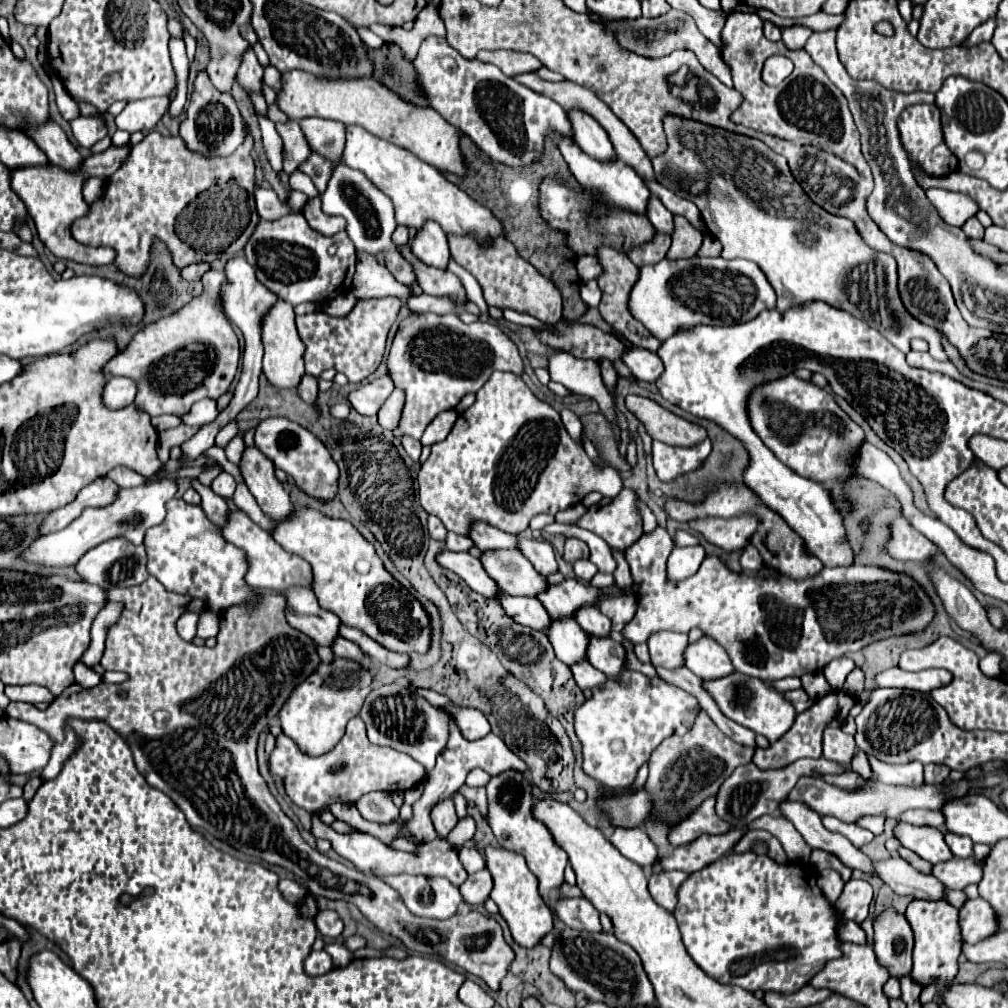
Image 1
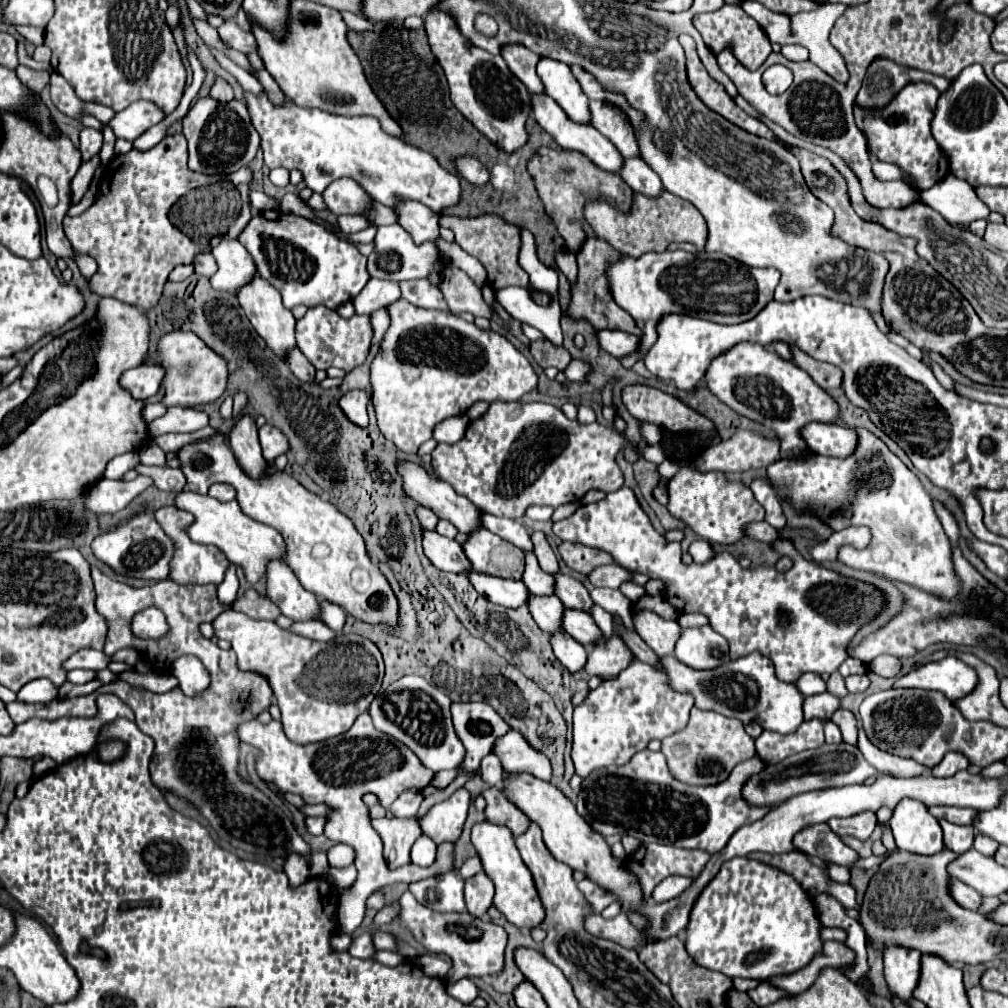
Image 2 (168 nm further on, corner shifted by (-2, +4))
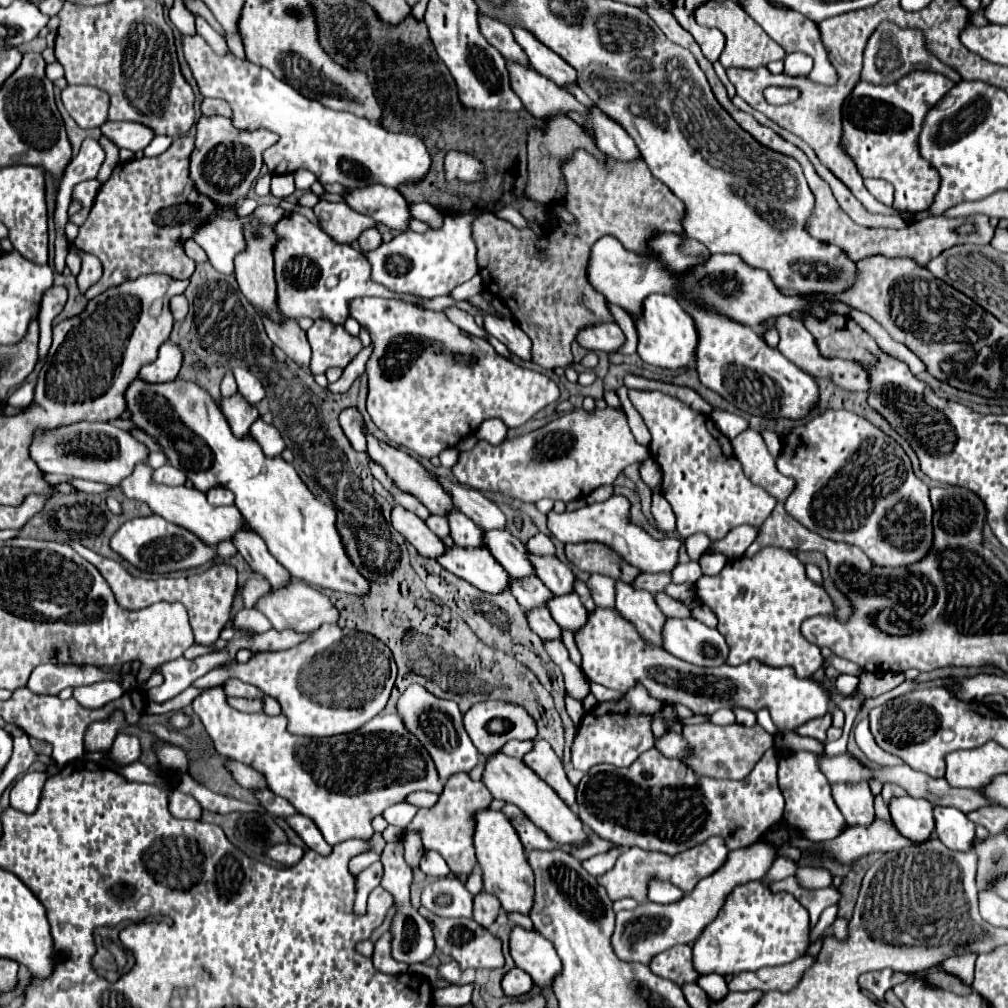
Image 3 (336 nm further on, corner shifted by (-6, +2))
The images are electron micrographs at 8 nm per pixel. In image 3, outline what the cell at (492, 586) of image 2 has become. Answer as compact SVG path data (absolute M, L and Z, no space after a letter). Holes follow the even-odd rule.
M448 547L446 553L442 553L442 557L438 557L436 561L450 573L476 585L480 591L500 593L508 589L508 573L502 569L502 565L498 565L498 561L494 561L490 551L484 547Z

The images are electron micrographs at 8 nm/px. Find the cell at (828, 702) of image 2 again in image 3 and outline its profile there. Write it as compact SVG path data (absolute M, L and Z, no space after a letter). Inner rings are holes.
M828 713L826 717L808 721L806 725L800 725L798 729L794 729L796 733L802 733L804 737L814 737L818 741L826 741L826 729L832 725L832 715Z

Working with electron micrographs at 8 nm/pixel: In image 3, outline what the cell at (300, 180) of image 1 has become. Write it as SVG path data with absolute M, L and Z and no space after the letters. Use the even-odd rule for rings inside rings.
M318 201L318 205L314 207L314 215L322 231L340 245L352 245L362 231L376 227L376 221L372 217L348 209L346 203Z

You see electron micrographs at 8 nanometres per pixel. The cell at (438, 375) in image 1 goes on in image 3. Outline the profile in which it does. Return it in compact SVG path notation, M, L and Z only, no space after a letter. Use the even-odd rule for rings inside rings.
M364 297L350 303L350 317L370 333L374 345L366 363L366 409L372 421L394 443L424 459L456 447L492 417L516 429L560 397L558 385L546 375L504 359L488 341L464 333L444 313L398 299Z

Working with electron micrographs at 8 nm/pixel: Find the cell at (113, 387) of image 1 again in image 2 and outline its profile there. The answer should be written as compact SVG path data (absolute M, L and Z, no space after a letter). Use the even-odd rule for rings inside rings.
M138 365L122 373L120 385L122 389L130 391L134 399L148 399L158 393L162 375L164 375L164 369L158 365Z

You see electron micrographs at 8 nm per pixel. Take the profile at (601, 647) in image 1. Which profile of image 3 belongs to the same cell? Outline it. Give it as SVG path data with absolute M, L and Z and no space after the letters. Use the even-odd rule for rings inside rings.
M566 593L562 597L554 595L550 599L550 605L546 605L546 607L552 613L552 619L568 631L580 629L588 617L588 611L582 607L580 597L576 593Z

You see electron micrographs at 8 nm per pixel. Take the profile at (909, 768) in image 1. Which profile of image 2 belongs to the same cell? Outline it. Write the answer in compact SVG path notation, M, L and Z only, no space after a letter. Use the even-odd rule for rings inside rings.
M860 729L858 731L858 749L862 751L864 759L876 767L880 773L890 773L894 777L918 777L918 775L926 775L930 769L914 763L914 759L904 759L904 757L896 757L890 753L880 751L878 747L874 747L866 733Z

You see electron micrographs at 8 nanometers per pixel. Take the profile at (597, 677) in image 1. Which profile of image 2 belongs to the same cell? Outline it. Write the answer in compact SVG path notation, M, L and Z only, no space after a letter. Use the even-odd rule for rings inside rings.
M556 633L550 639L556 659L570 671L570 673L582 673L586 667L586 649L576 639L572 639L566 633Z

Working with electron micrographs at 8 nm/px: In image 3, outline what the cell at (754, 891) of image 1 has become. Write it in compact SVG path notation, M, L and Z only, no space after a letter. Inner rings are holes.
M762 881L738 885L718 917L706 927L694 945L694 969L700 975L736 975L790 963L804 955L810 945L808 911L788 893L772 893Z

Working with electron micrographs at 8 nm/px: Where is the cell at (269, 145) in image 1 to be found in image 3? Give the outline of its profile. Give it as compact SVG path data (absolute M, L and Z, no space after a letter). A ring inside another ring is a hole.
M196 17L196 31L198 31L198 35L202 35L214 47L214 51L218 51L218 53L226 51L226 41L200 17Z

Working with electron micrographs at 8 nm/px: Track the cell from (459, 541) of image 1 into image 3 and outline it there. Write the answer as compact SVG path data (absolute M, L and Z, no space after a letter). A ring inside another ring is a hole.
M430 515L428 519L426 519L426 525L428 525L428 529L432 531L432 533L436 533L448 547L452 545L452 541L450 541L450 535L448 535L448 521L444 519L444 517L436 517L436 515Z

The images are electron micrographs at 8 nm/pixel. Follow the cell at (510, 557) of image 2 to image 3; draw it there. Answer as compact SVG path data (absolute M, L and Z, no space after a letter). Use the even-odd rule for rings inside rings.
M452 509L448 515L448 525L450 525L450 537L454 539L456 545L460 547L484 547L482 543L482 531L470 517L460 513L458 509Z

